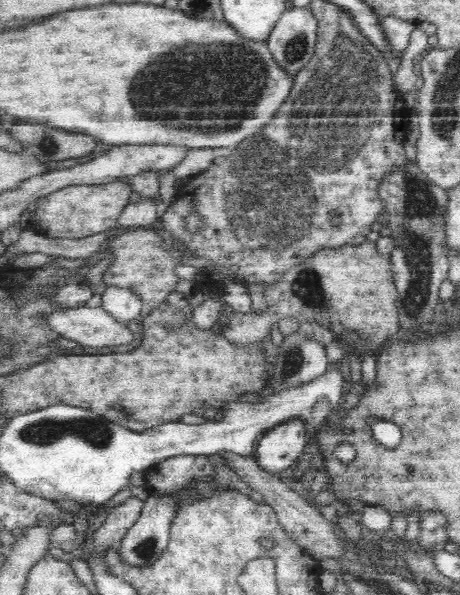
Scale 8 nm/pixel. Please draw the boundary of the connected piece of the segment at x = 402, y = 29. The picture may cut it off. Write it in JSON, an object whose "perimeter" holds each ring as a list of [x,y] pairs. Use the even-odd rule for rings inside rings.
{"perimeter":[[[382,17],[381,23],[382,29],[384,29],[384,37],[388,39],[388,45],[393,48],[394,58],[389,61],[389,69],[396,74],[400,68],[400,60],[402,60],[402,54],[408,46],[408,40],[410,40],[410,34],[414,32],[416,23],[402,21],[395,17]]]}

